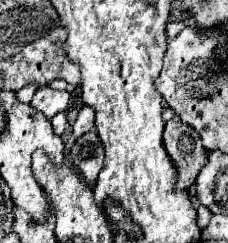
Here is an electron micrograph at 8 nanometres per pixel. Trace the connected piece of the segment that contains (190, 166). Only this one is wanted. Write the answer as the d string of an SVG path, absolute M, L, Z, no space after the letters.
M175 116L165 124L163 144L179 172L177 188L189 188L195 182L203 162L207 162L207 150L203 148L199 134Z

